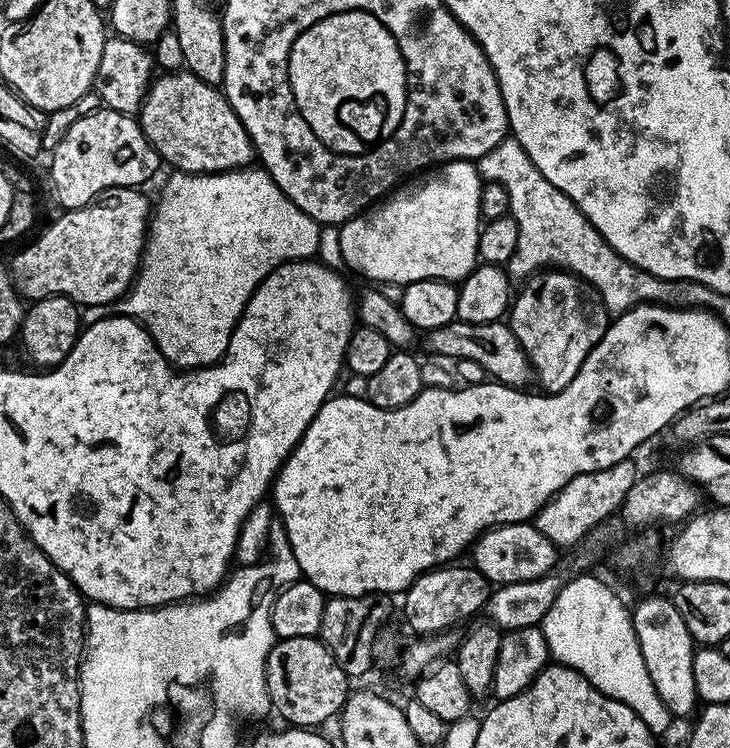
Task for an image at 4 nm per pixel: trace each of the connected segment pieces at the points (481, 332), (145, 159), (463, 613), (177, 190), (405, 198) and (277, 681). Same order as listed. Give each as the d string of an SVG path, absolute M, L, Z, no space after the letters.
M454 319L446 326L427 333L426 340L428 340L429 350L445 356L448 362L455 362L462 358L470 358L478 362L482 365L482 370L486 370L489 377L497 384L524 390L531 385L528 383L533 383L534 373L528 355L524 353L524 347L518 342L511 323L503 319L494 322L462 322Z
M105 107L86 114L86 118L78 118L78 122L66 130L66 138L51 149L50 156L52 188L61 204L59 207L64 210L86 206L111 188L140 188L162 168L155 146L140 129L139 119Z
M441 566L433 568L431 572L423 572L403 593L404 620L421 637L435 636L439 633L455 629L455 624L460 624L463 620L470 619L479 608L481 611L487 605L490 595L488 579L475 566L467 566L468 568L452 567L456 566Z
M249 166L247 168L236 168L233 172L210 172L197 174L194 172L181 172L179 170L171 173L173 176L164 184L160 192L160 201L155 201L154 211L150 216L148 225L148 239L144 246L144 254L140 261L140 271L137 272L131 288L124 293L118 304L118 312L121 316L131 316L133 320L140 321L144 329L152 336L153 342L158 350L167 358L169 364L180 370L195 370L206 368L209 364L215 364L224 358L224 351L232 337L237 322L244 314L244 307L250 302L254 290L266 279L273 270L281 264L287 264L290 260L306 260L315 257L319 250L319 234L321 225L316 223L310 214L298 210L286 194L274 182L269 172L264 171L260 166Z
M445 160L425 176L428 176L425 180L412 178L401 183L383 202L339 225L341 258L348 268L350 266L354 271L369 276L372 279L369 281L384 281L401 286L419 280L459 282L475 270L478 263L478 238L482 227L482 177L479 167L470 160Z
M314 636L277 639L266 662L266 682L275 715L280 715L285 725L309 730L326 723L332 715L333 719L350 691L350 678L323 640Z

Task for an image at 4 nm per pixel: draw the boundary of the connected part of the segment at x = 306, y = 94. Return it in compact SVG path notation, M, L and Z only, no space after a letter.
M342 38L338 43L332 44L295 44L290 50L290 86L294 94L294 102L298 106L298 110L302 114L302 118L306 118L306 122L310 126L310 130L314 130L314 134L318 134L318 138L327 148L332 148L335 152L340 152L344 156L361 156L362 153L368 152L371 148L381 144L384 140L389 140L394 134L394 130L398 130L398 126L402 122L402 114L406 110L406 102L408 101L408 71L404 65L402 58L402 50L398 50L398 45L393 40L381 38L376 44L368 43L356 44L350 42L347 38Z

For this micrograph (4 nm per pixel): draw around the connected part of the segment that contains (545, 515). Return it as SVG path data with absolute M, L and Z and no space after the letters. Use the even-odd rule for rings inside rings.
M633 459L616 463L606 470L591 471L589 474L576 475L559 491L550 503L535 516L537 529L558 548L573 547L581 542L589 532L597 529L611 513L623 505L626 494L636 484L638 471Z

